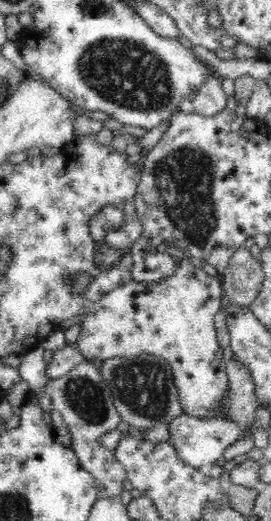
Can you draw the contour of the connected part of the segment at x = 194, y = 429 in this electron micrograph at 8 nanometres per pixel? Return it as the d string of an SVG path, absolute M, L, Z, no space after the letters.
M185 414L169 422L169 431L173 437L173 445L179 457L200 470L208 470L215 464L221 463L221 458L229 446L237 444L241 428L237 422L223 417L193 417Z

